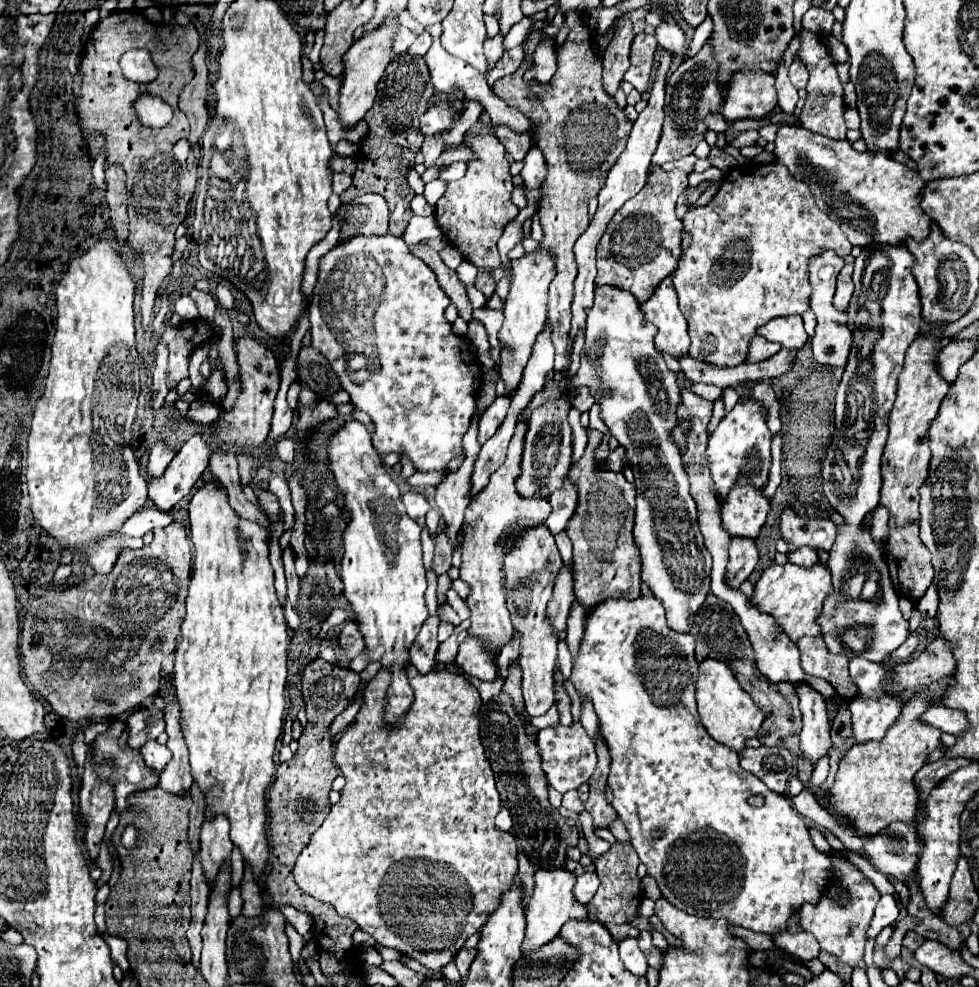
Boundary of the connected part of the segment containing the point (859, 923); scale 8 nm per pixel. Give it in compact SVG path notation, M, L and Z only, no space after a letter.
M828 854L828 858L832 860L830 868L834 870L834 878L830 878L828 886L822 890L822 898L816 904L802 904L802 910L798 912L800 928L814 934L822 950L834 954L838 960L854 968L864 958L868 928L874 918L874 908L880 900L880 892L872 886L870 878L850 860L834 854Z

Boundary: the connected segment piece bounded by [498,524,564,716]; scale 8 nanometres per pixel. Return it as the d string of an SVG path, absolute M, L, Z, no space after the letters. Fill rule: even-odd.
M538 524L538 526L532 526L532 528L520 528L520 526L514 526L514 528L516 530L512 534L498 538L498 544L504 548L502 572L504 572L504 586L506 586L506 604L508 604L508 610L512 614L512 626L522 632L522 646L520 646L518 662L520 662L520 668L522 668L522 674L524 674L524 678L522 678L524 706L526 706L526 712L530 716L542 716L554 704L554 670L556 670L556 654L558 654L558 650L556 650L558 638L552 636L550 626L546 626L546 604L550 600L552 586L554 586L556 576L558 576L558 570L564 566L564 562L560 558L558 548L556 548L554 536L550 534L546 524Z

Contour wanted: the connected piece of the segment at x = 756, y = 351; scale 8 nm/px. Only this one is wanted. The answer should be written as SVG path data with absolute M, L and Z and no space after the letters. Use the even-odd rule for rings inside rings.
M756 336L754 342L750 342L750 350L748 350L748 358L746 362L762 362L770 356L774 356L782 346L778 346L776 342L768 342L762 336Z

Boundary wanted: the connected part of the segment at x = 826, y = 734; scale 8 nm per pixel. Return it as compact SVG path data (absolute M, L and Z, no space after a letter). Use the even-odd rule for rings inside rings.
M808 682L796 684L796 692L800 696L800 712L804 718L804 728L800 732L800 748L806 756L816 762L818 758L828 754L832 744L830 740L830 720L828 720L828 704L818 690L814 690Z

